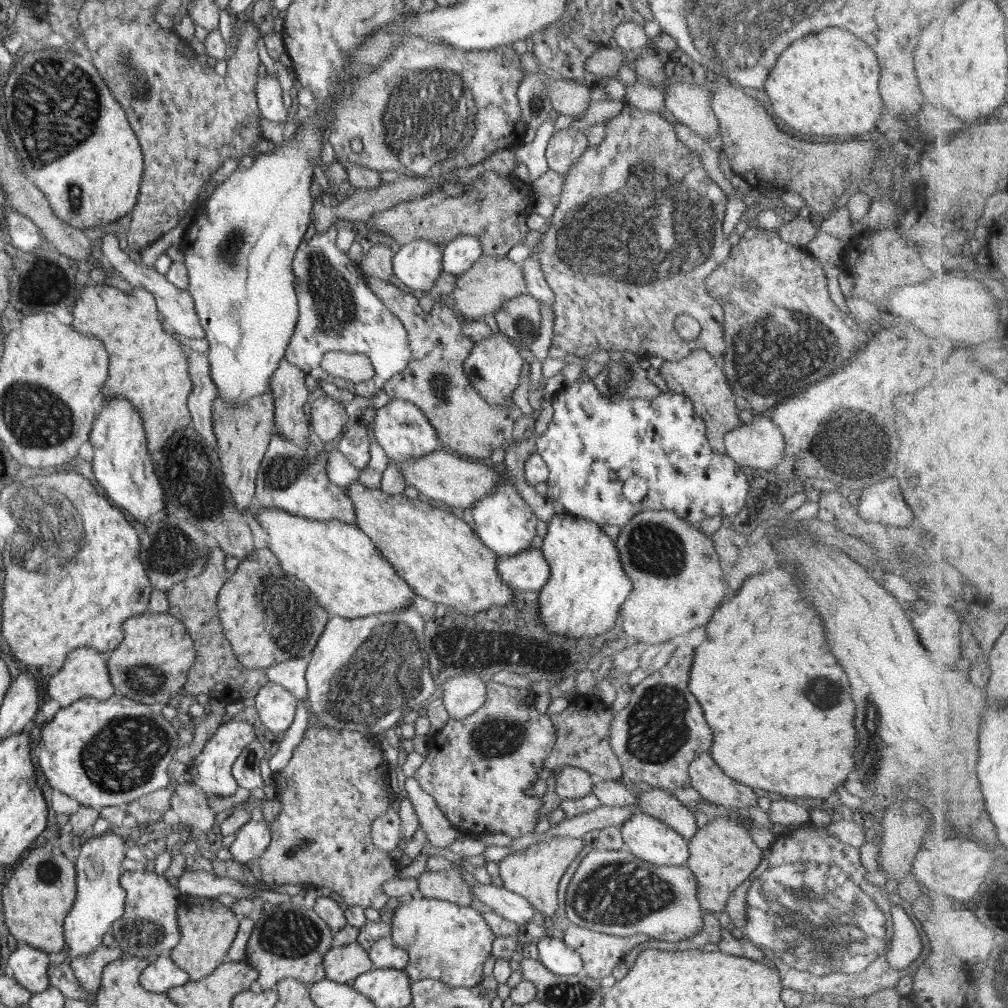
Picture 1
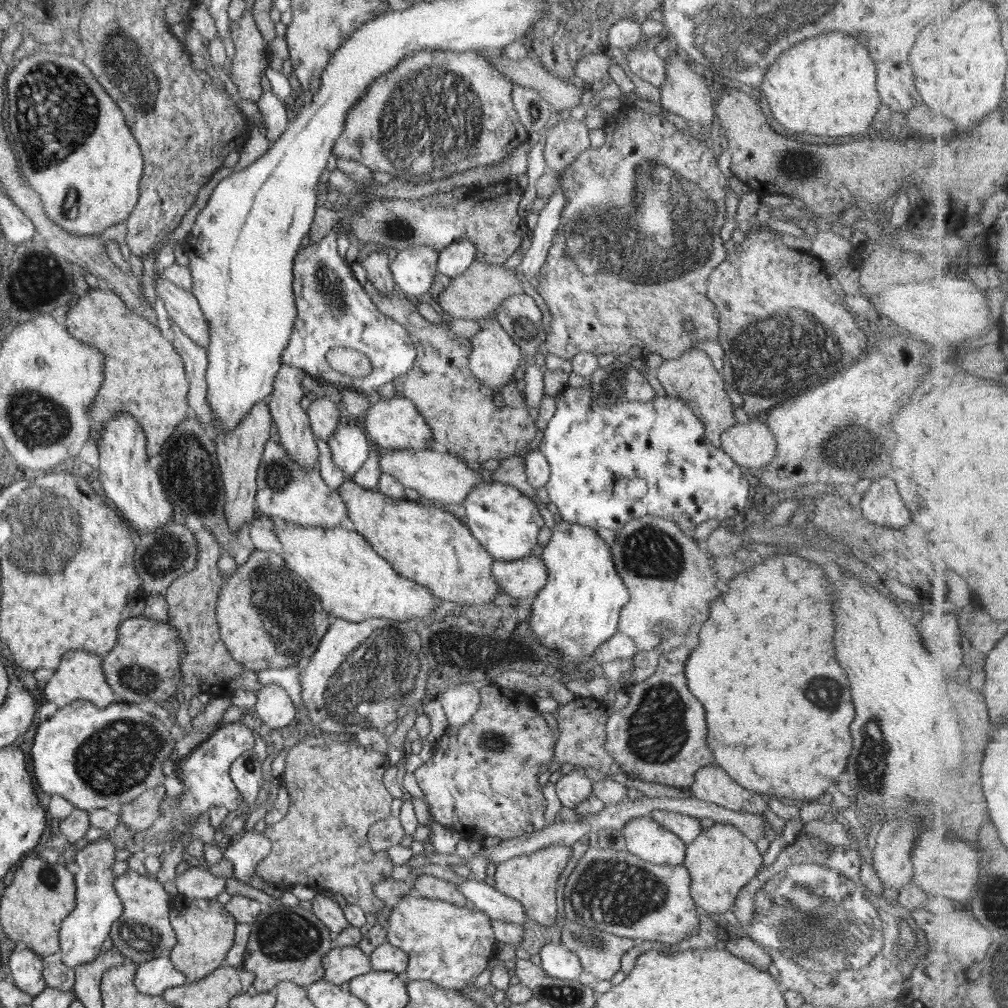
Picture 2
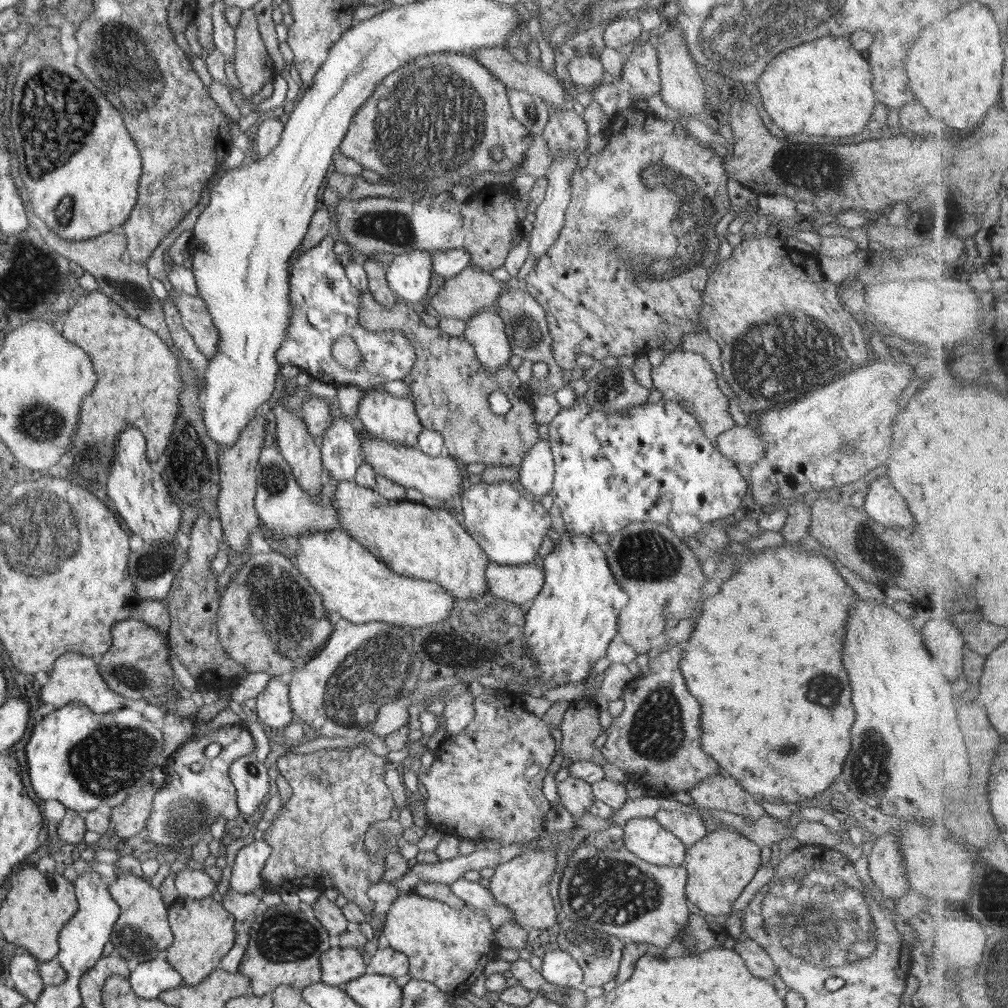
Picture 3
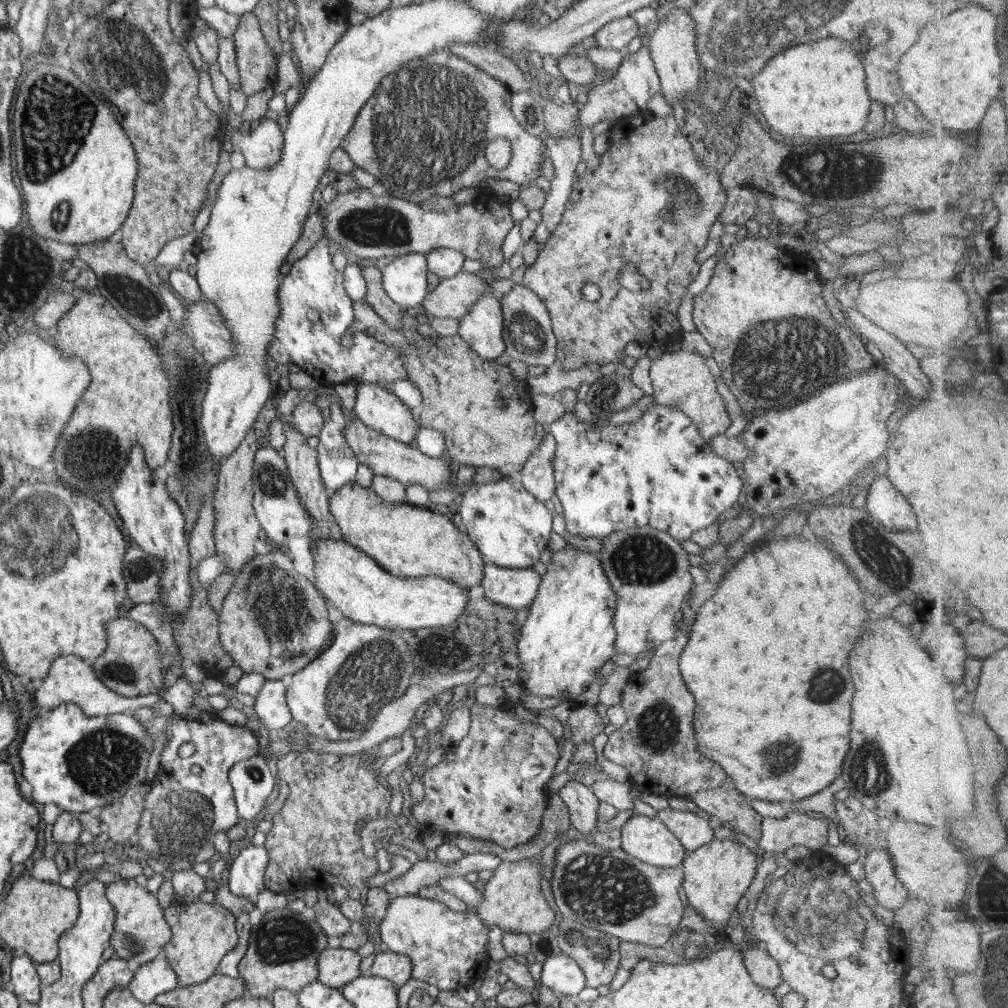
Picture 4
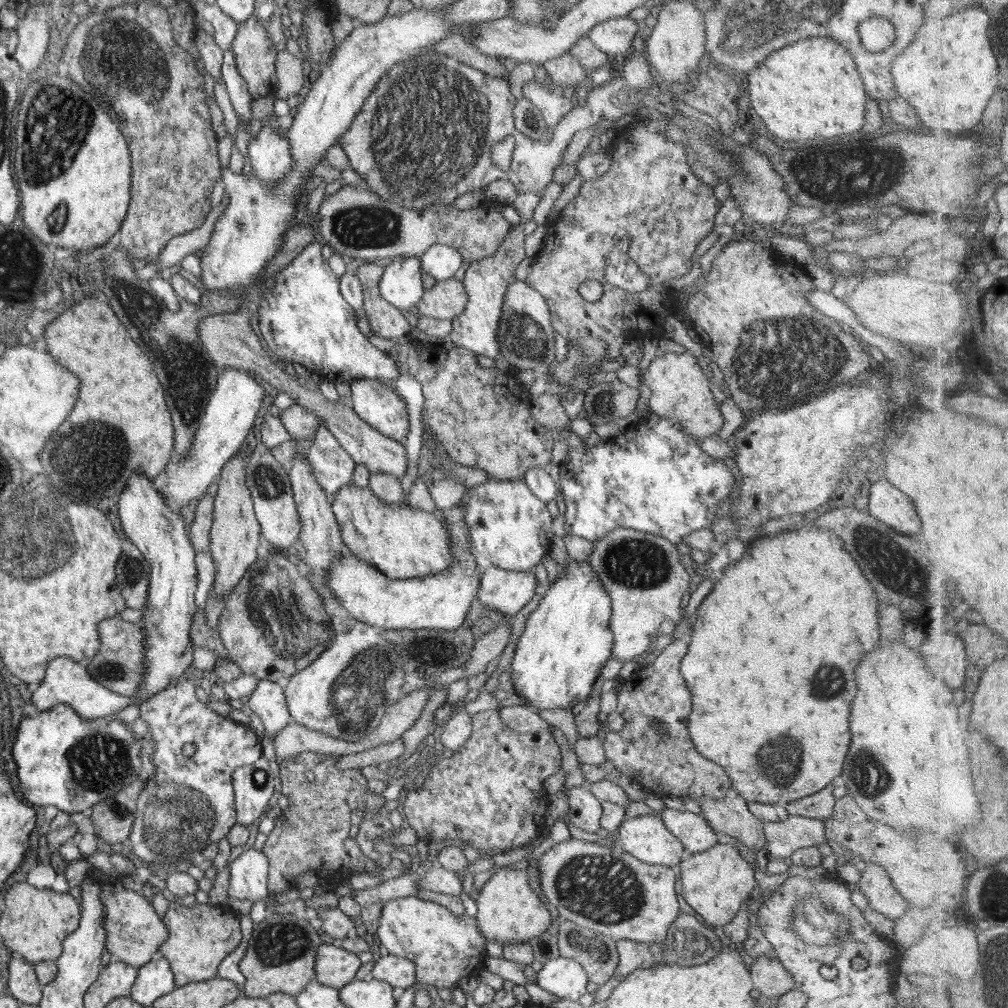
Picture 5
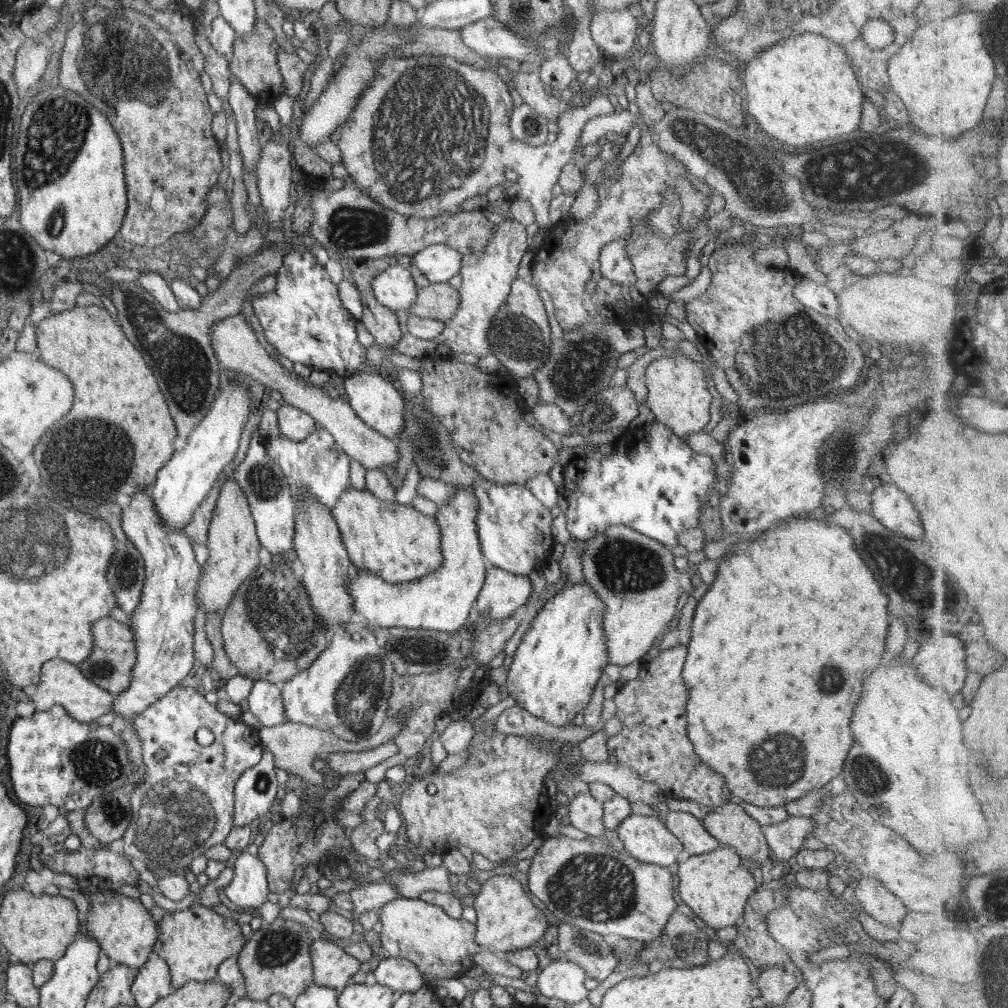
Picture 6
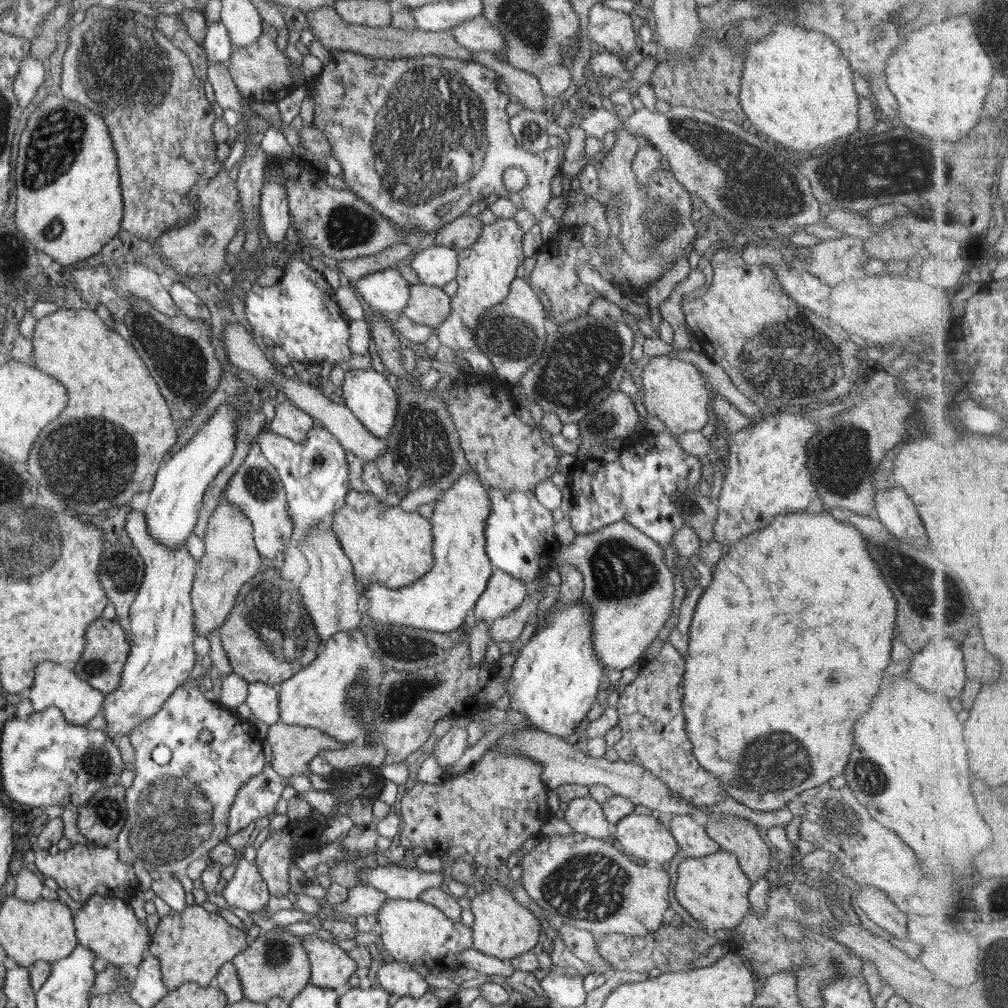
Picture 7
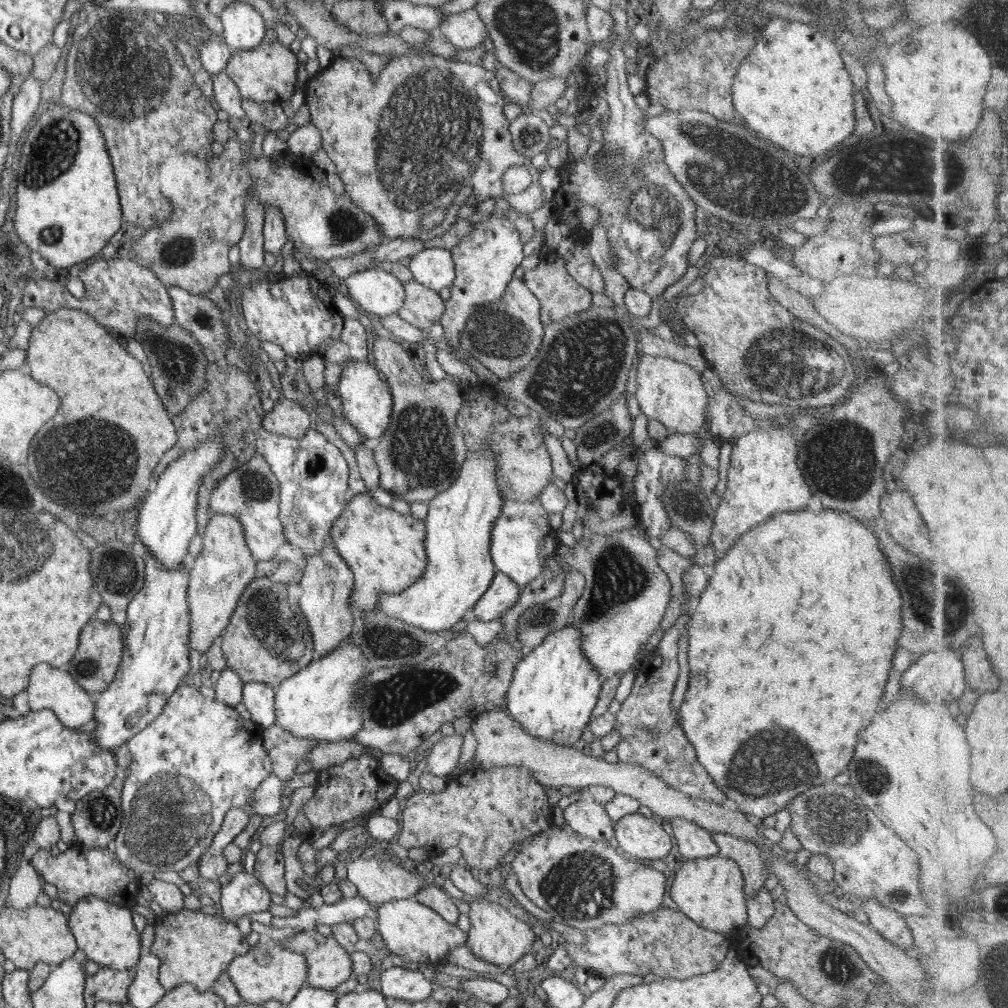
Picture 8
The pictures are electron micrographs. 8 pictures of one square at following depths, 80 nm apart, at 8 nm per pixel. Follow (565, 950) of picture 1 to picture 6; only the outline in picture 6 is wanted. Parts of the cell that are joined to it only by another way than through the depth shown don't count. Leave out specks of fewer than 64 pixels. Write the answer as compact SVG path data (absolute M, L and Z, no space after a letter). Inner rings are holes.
M558 958L538 975L537 988L544 996L556 998L566 1005L574 1005L587 998L585 970L575 962Z

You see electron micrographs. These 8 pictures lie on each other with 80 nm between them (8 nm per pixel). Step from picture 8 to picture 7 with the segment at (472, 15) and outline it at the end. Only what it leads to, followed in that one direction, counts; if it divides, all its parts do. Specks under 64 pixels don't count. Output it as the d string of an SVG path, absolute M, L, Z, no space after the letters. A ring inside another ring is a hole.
M484 15L455 26L451 32L455 40L471 52L484 51L499 54L507 48L507 40Z

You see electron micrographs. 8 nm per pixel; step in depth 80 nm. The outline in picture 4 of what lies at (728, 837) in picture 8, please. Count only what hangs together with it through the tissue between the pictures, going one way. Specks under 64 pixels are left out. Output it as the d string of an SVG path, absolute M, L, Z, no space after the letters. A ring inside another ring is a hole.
M732 782L724 787L698 791L691 800L698 808L711 814L714 823L724 822L750 838L760 838L763 817L750 806L748 796L736 789Z

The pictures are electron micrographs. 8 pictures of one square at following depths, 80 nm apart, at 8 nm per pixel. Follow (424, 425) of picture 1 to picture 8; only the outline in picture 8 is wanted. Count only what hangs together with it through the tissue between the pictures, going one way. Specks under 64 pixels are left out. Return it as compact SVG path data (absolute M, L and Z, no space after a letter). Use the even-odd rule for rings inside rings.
M352 360L342 366L340 382L334 388L342 400L342 414L363 437L381 438L389 427L392 414L392 396L389 384L380 379L378 369L367 361Z

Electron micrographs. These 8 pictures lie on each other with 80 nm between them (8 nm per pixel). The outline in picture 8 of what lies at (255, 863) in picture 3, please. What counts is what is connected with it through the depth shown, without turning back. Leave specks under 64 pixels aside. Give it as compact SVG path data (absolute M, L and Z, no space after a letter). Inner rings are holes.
M244 868L237 873L221 887L222 918L231 923L244 914L269 910L271 904L269 890L255 874L248 874Z

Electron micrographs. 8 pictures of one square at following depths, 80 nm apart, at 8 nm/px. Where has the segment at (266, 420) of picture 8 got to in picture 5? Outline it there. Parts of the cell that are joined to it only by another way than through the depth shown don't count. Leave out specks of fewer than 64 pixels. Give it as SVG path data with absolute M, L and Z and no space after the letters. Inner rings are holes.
M298 404L290 406L280 414L287 432L297 441L301 438L313 439L317 428L322 425L316 413L302 408Z

